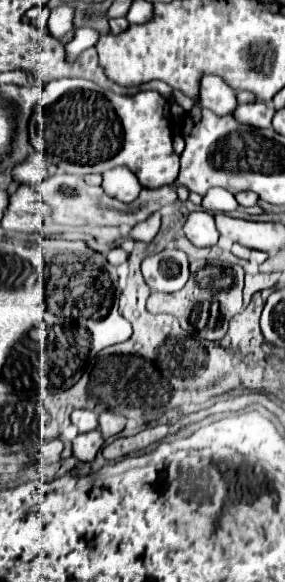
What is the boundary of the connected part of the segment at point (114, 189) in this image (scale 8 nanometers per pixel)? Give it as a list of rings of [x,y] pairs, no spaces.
[[[122,166],[104,172],[102,188],[106,190],[108,196],[128,202],[128,204],[132,200],[136,200],[136,196],[140,196],[140,192],[142,192],[142,186],[136,180],[136,176],[128,168],[122,168]]]

